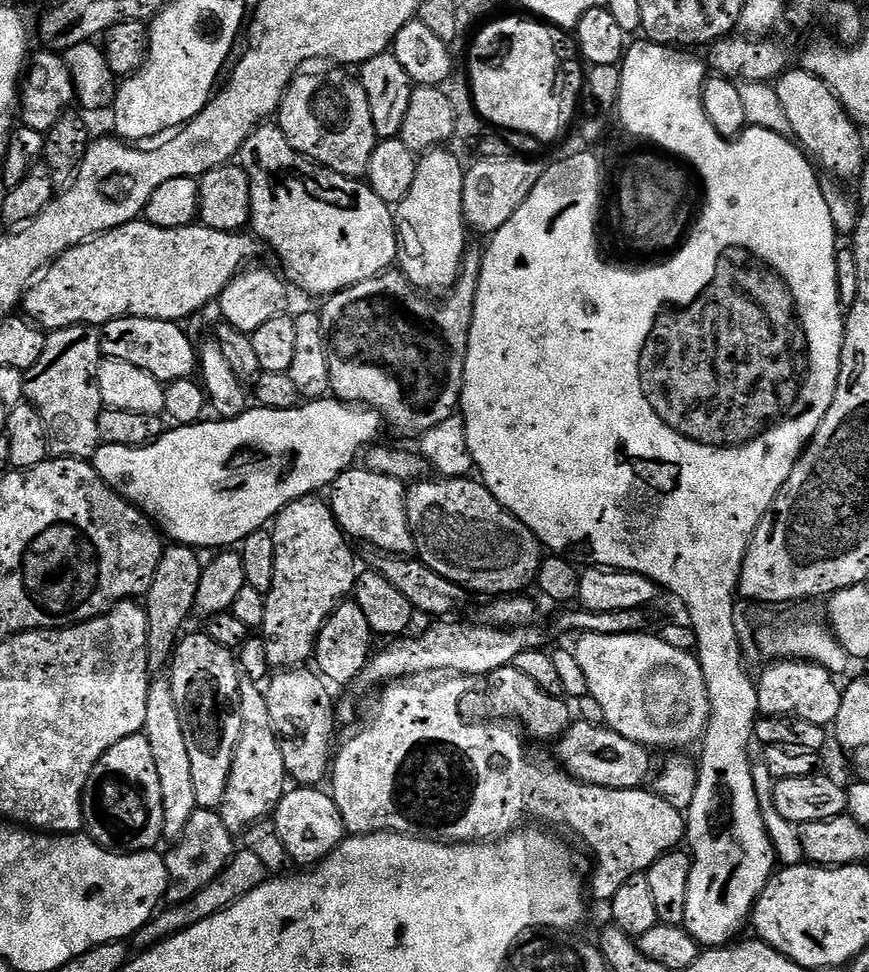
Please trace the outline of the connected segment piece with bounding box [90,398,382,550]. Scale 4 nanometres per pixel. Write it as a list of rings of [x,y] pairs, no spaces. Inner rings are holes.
[[[325,398],[323,400],[309,400],[294,408],[278,410],[277,408],[266,408],[263,406],[249,407],[248,411],[233,420],[222,420],[219,418],[208,418],[199,424],[185,424],[173,427],[165,431],[163,436],[153,440],[150,444],[144,444],[141,448],[127,448],[126,446],[110,446],[101,444],[91,458],[91,465],[97,474],[107,482],[119,496],[130,501],[134,507],[140,509],[149,520],[153,521],[161,533],[169,541],[178,544],[187,544],[190,548],[213,548],[224,550],[229,546],[236,546],[243,542],[250,534],[261,531],[269,522],[275,521],[276,516],[290,502],[301,500],[303,496],[316,496],[331,486],[346,469],[357,463],[356,455],[363,453],[369,446],[375,445],[381,438],[380,428],[382,421],[380,415],[373,412],[371,408],[353,406],[344,403],[343,400]]]

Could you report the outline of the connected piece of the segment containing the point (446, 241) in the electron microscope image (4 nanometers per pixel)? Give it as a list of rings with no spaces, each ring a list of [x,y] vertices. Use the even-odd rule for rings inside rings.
[[[444,146],[433,148],[417,159],[410,194],[394,208],[399,271],[417,290],[439,294],[447,293],[460,279],[470,235],[464,222],[466,164],[448,150]]]

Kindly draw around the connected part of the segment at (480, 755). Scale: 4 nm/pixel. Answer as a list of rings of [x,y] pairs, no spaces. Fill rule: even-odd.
[[[452,674],[447,678],[433,680],[436,680],[433,684],[424,684],[428,682],[417,682],[415,679],[405,678],[383,685],[379,689],[380,697],[365,710],[364,721],[361,722],[360,729],[341,748],[339,745],[330,765],[330,785],[332,784],[330,795],[334,798],[334,802],[342,814],[345,829],[351,835],[365,836],[371,832],[397,832],[403,836],[419,836],[421,840],[436,840],[440,844],[474,844],[491,842],[497,838],[509,836],[510,833],[529,822],[539,822],[541,825],[551,826],[556,830],[569,828],[592,851],[592,856],[596,859],[596,869],[592,872],[592,880],[590,876],[590,892],[591,895],[593,892],[598,899],[604,900],[604,902],[612,901],[614,894],[618,894],[622,882],[627,882],[632,876],[647,873],[648,868],[654,866],[654,862],[658,862],[658,858],[662,858],[667,852],[677,851],[685,843],[685,813],[681,809],[670,806],[670,802],[666,798],[657,796],[655,792],[644,788],[610,790],[602,786],[590,786],[569,776],[563,767],[557,766],[555,763],[540,765],[538,761],[528,757],[528,748],[524,745],[525,737],[511,723],[467,724],[464,721],[464,716],[460,713],[460,699],[468,692],[469,681],[465,677]]]

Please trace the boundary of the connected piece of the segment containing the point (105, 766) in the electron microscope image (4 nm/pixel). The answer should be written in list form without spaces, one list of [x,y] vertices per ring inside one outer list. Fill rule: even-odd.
[[[142,734],[122,738],[98,758],[94,770],[84,787],[83,831],[94,841],[111,852],[146,852],[157,847],[163,837],[163,804],[161,783],[150,745]]]

